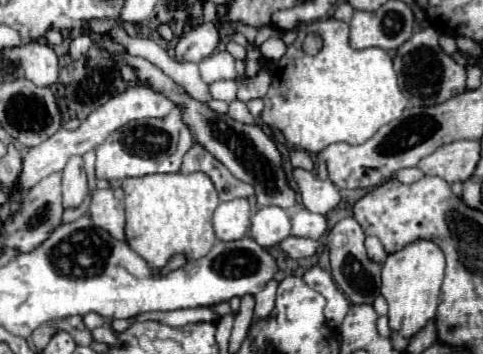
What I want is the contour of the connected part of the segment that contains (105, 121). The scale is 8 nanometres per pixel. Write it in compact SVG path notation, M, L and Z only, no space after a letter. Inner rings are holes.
M133 85L129 89L125 89L123 93L111 97L105 105L101 105L99 109L94 109L93 113L81 123L79 129L75 131L67 131L67 129L59 129L53 137L49 137L47 141L43 141L37 147L31 147L29 153L23 159L23 171L21 171L21 181L19 187L21 189L31 189L33 185L37 185L41 179L49 177L51 173L61 171L69 157L73 155L85 155L87 151L95 151L99 145L105 143L105 139L109 137L109 133L117 131L119 127L125 127L129 121L137 121L137 119L147 119L147 117L157 117L163 119L171 113L173 103L167 101L163 95L153 93L149 87L141 87L141 85Z

